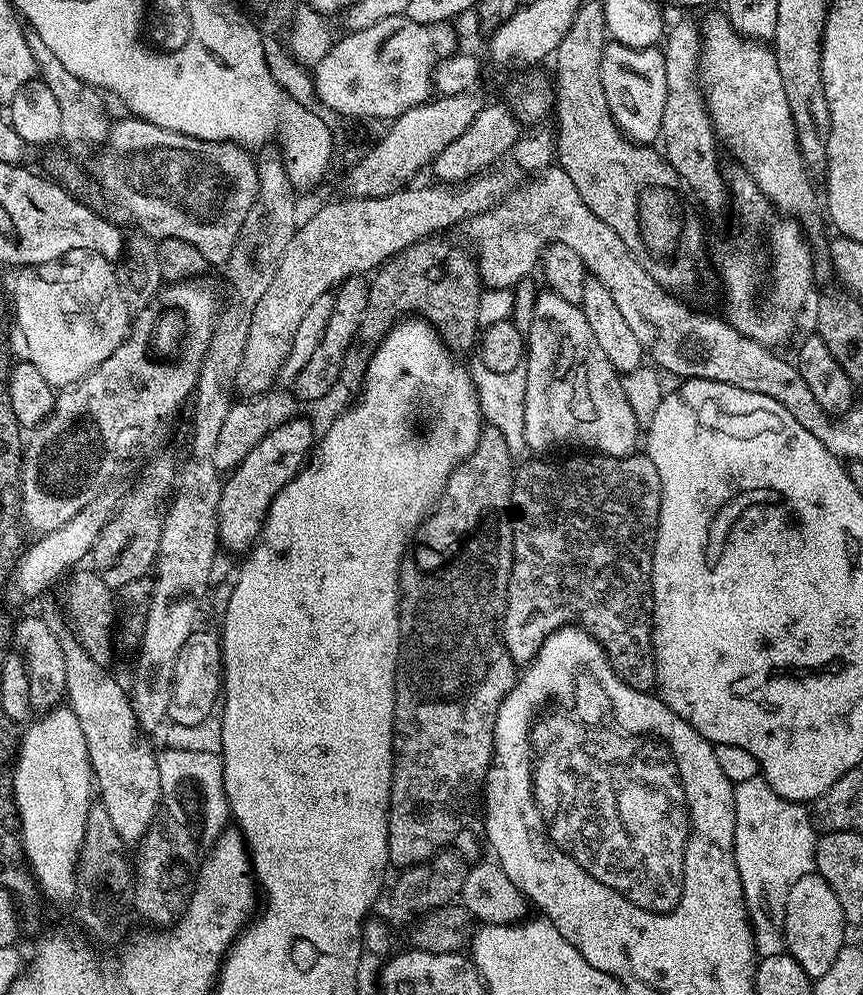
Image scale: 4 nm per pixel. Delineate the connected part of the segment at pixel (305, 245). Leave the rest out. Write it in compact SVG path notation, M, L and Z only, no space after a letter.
M481 174L460 184L432 182L430 186L405 186L378 198L347 198L322 205L305 224L303 221L297 227L290 246L286 246L286 254L278 262L274 280L254 306L242 362L234 377L235 387L240 387L244 394L259 394L277 383L298 322L306 318L306 310L322 294L332 292L349 276L371 273L417 241L493 207L500 188L488 175Z

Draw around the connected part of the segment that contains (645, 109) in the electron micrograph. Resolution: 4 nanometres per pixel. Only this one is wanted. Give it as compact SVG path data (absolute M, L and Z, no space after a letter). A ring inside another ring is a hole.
M608 42L602 54L602 90L606 90L606 102L610 114L620 131L635 144L655 145L661 139L662 110L666 110L666 58L659 47L628 48L624 44Z

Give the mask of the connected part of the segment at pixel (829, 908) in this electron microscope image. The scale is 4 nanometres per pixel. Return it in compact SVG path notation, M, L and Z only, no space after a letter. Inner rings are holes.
M813 870L790 886L790 895L786 897L784 946L788 955L793 956L808 976L820 977L833 965L834 958L846 943L844 928L846 921L842 906L838 906L838 894L834 894L818 873Z

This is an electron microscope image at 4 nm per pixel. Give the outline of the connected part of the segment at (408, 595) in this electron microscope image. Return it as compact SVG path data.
M488 426L488 427L485 427L485 428L484 428L484 429L483 429L483 431L481 431L481 434L480 434L480 441L479 441L479 442L478 442L478 446L477 446L477 447L476 447L476 449L475 449L475 450L473 450L473 451L472 451L472 452L471 452L471 453L470 453L470 455L469 455L469 456L466 456L466 457L464 457L464 461L462 461L462 463L460 463L460 465L459 465L459 466L458 466L458 467L456 467L456 469L455 469L455 470L454 470L454 471L452 471L452 473L451 473L451 474L450 474L450 478L449 478L449 479L448 479L448 481L447 481L447 482L446 482L446 486L445 486L445 487L444 487L444 492L443 492L443 493L442 493L442 495L441 495L441 496L440 496L440 498L439 498L439 500L437 500L437 502L436 502L436 506L435 506L435 508L433 508L433 509L432 509L432 511L431 511L431 512L429 512L429 513L428 513L428 515L427 515L427 516L425 516L425 517L424 517L424 522L423 522L423 524L421 524L421 525L420 525L420 527L419 527L419 529L418 529L418 531L417 531L417 533L416 533L416 535L415 535L415 537L414 537L414 539L413 539L413 540L412 540L412 541L411 541L411 544L410 544L410 554L408 554L408 555L405 555L405 558L404 558L404 561L402 561L402 562L401 562L401 563L400 563L400 661L399 661L399 662L398 662L398 666L397 666L397 667L396 667L396 705L395 705L395 706L394 706L394 718L395 718L395 719L396 719L396 725L395 725L395 726L394 726L394 730L393 730L393 731L392 731L392 789L391 789L391 790L390 790L390 806L389 806L389 807L388 807L388 863L389 863L389 865L392 865L392 866L395 866L395 867L396 867L396 864L397 864L397 866L398 866L398 867L397 867L397 869L400 869L400 870L403 870L403 869L406 869L406 868L410 868L410 867L412 867L412 865L413 865L413 864L420 864L420 863L422 863L422 862L423 862L423 861L424 861L424 860L429 860L429 858L431 858L431 856L435 856L435 855L436 855L436 853L437 853L437 852L439 852L439 851L441 851L441 850L444 850L444 849L447 849L447 848L448 848L448 847L449 847L449 846L451 846L451 847L452 847L452 848L453 848L453 849L455 849L455 851L457 851L457 852L459 852L459 853L460 853L460 855L461 855L461 856L463 856L463 857L464 857L464 859L465 859L465 861L468 861L468 862L476 862L476 861L479 861L479 860L480 860L480 859L481 859L481 856L482 856L482 853L480 853L480 844L481 844L481 848L482 848L482 845L483 845L483 844L484 844L484 843L485 843L485 840L486 840L486 837L485 837L485 834L484 834L484 821L483 821L483 819L482 819L482 816L481 816L481 813L479 813L479 814L478 814L478 813L476 813L476 804L477 804L477 808L478 808L478 801L479 801L479 800L480 800L480 799L481 799L481 796L482 796L482 789L483 789L483 787L484 787L484 782L485 782L485 780L487 780L487 778L488 778L488 768L489 768L489 766L491 766L491 765L492 765L492 747L493 747L493 746L494 746L494 726L495 726L495 725L496 725L496 715L497 715L497 714L498 714L498 710L499 710L499 709L500 709L500 704L501 704L501 702L503 702L503 701L504 701L504 699L505 699L505 698L506 698L506 694L507 694L507 693L508 693L508 691L510 691L510 690L511 690L511 689L512 689L512 687L514 687L514 686L515 686L515 684L516 684L516 678L517 678L517 675L518 675L518 665L516 665L516 663L514 663L514 661L512 661L512 659L511 659L511 658L510 658L510 654L509 654L509 653L508 653L508 651L507 651L507 650L506 650L506 646L505 646L505 645L504 645L504 630L503 630L503 627L502 627L502 625L503 625L503 622L504 622L504 607L505 607L505 606L506 606L506 602L507 602L507 601L508 601L508 579L509 579L509 578L510 578L510 574L511 574L511 573L512 573L512 529L513 529L513 527L514 527L514 505L513 505L513 503L512 503L512 482L513 482L513 479L514 479L514 463L513 463L513 464L512 464L512 460L514 460L514 454L513 454L513 452L511 452L511 451L510 451L510 450L509 450L509 448L508 448L508 447L507 447L507 446L506 446L506 438L505 438L505 437L504 437L504 435L503 435L503 434L502 434L502 433L501 433L501 432L500 432L500 431L499 431L499 430L498 430L498 429L496 429L496 428L494 428L494 427L491 427L491 426Z

